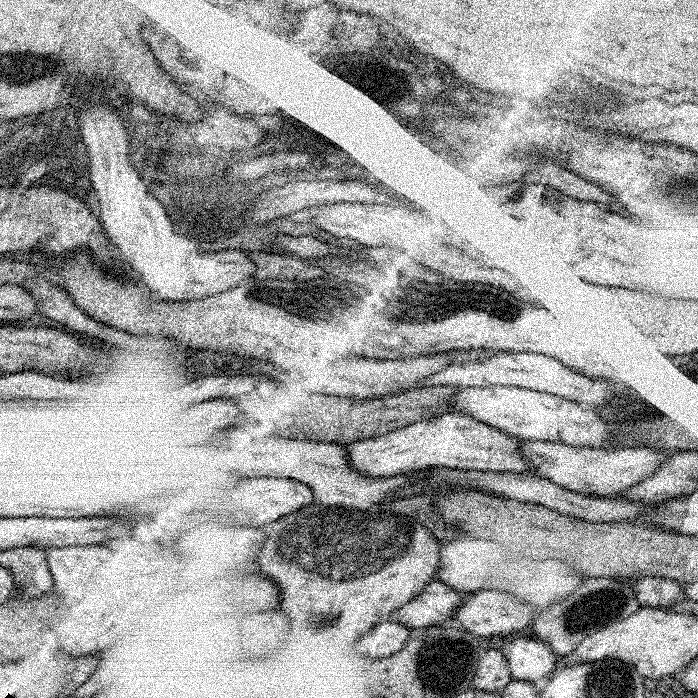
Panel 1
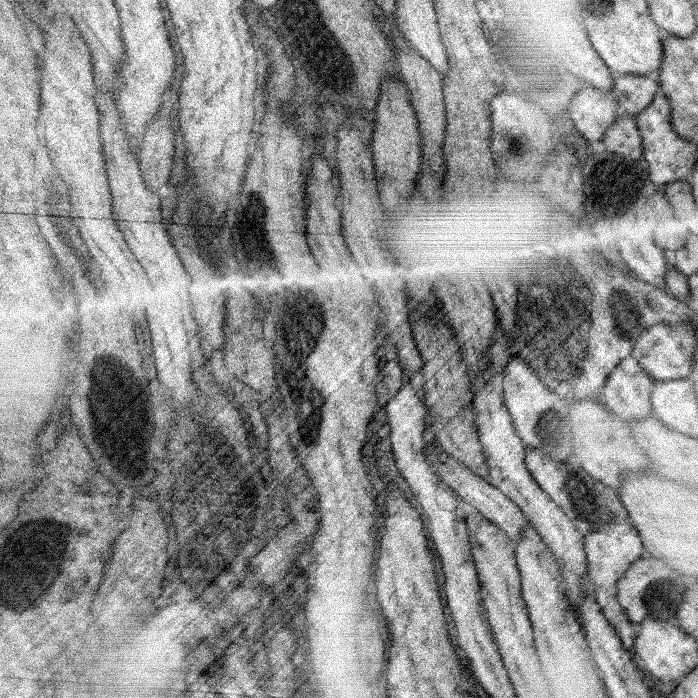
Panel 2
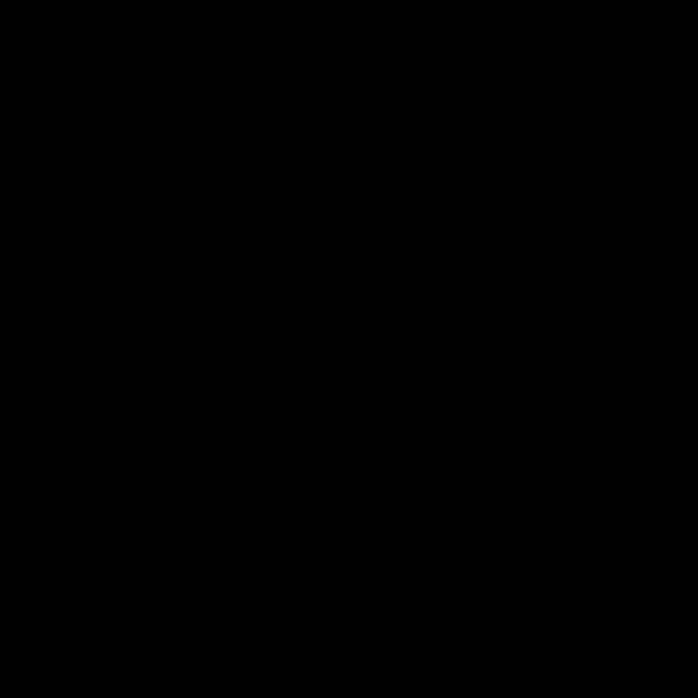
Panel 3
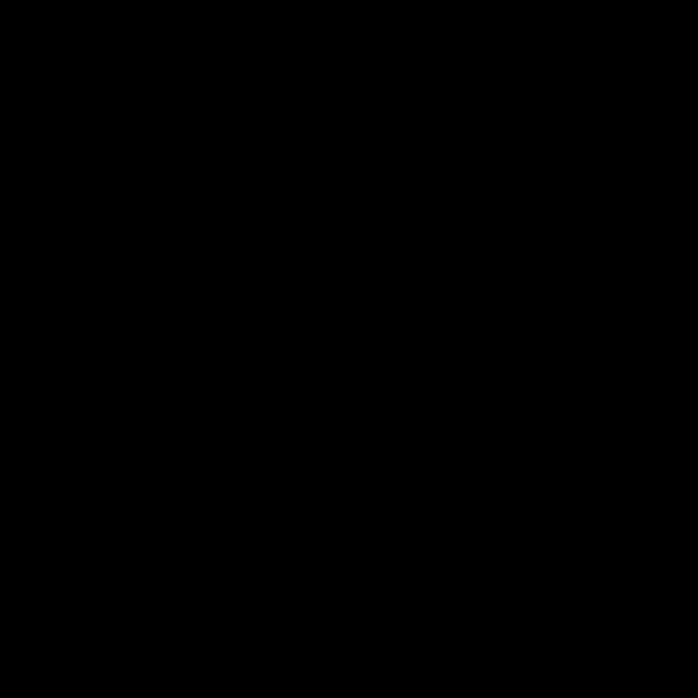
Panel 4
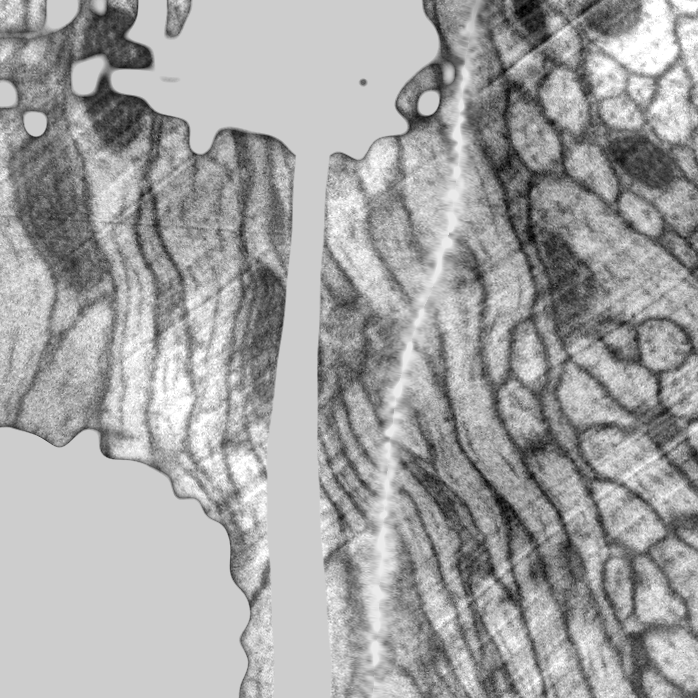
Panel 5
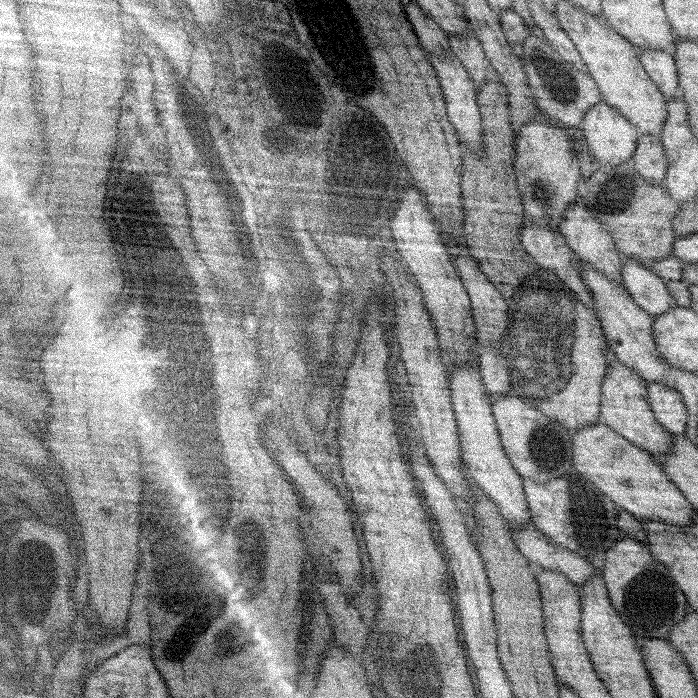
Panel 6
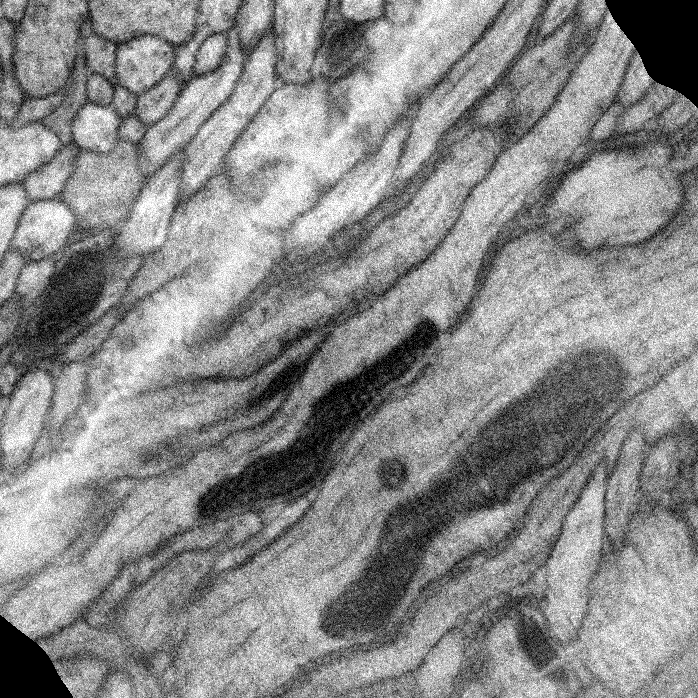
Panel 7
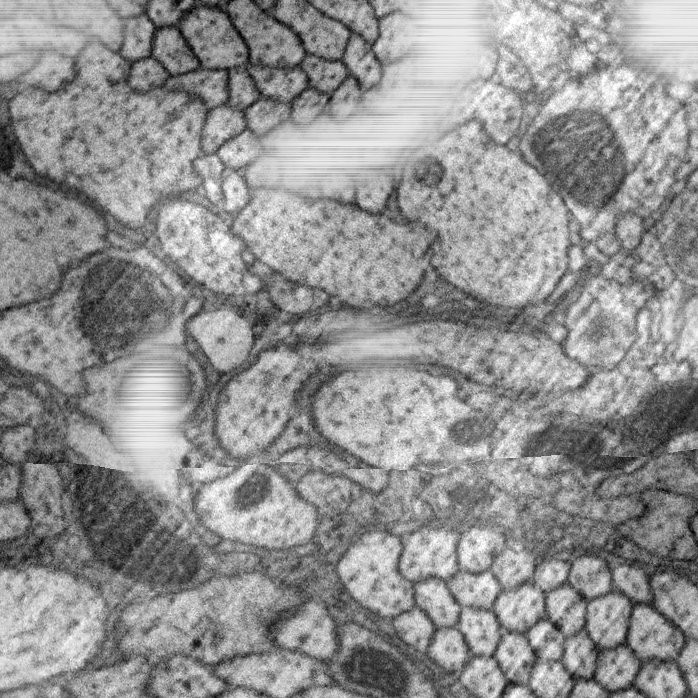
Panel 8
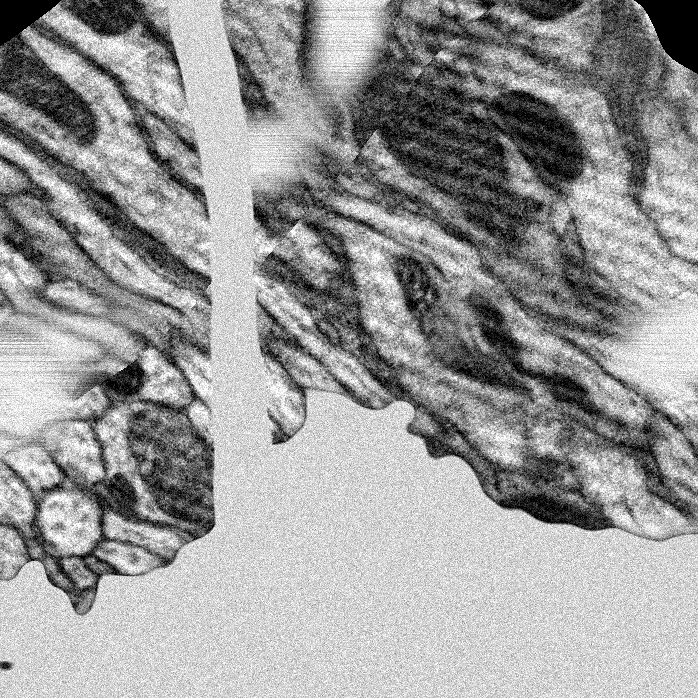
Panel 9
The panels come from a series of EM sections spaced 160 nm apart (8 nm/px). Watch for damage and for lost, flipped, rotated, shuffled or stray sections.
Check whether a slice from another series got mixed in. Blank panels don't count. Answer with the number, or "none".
8

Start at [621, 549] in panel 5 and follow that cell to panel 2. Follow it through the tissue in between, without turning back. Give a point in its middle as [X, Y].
[612, 551]

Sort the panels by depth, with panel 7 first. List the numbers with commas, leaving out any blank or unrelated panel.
7, 6, 9, 2, 1, 5

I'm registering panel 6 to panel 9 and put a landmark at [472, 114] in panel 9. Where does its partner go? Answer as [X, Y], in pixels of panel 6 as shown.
[160, 492]

